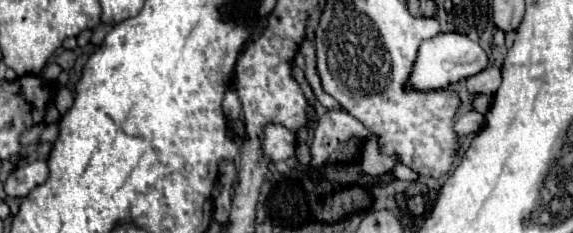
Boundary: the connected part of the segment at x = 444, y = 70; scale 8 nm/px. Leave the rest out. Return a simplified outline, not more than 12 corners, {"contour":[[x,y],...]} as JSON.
{"contour":[[465,34],[421,42],[407,88],[443,90],[481,72],[487,54]]}

